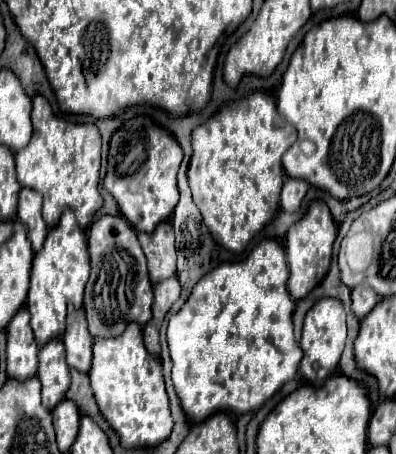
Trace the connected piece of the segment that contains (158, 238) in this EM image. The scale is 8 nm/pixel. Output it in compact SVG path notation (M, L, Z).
M160 222L152 234L138 232L138 240L148 258L150 280L156 284L176 274L176 246L170 222Z

